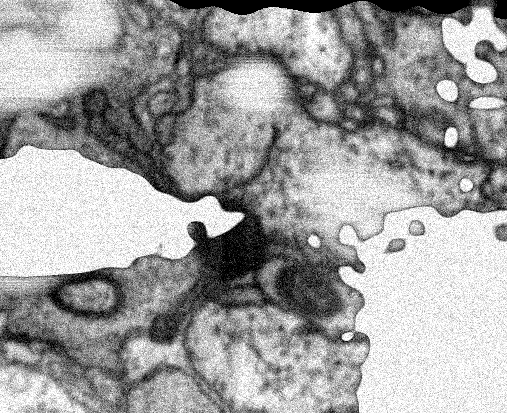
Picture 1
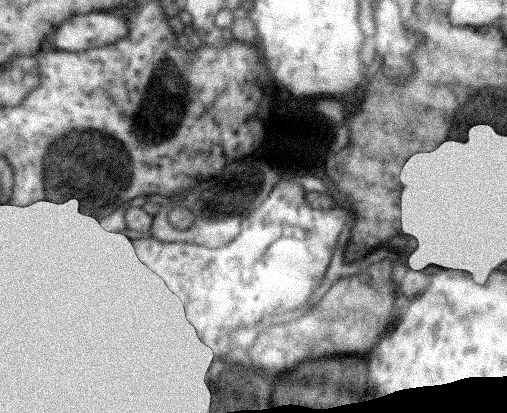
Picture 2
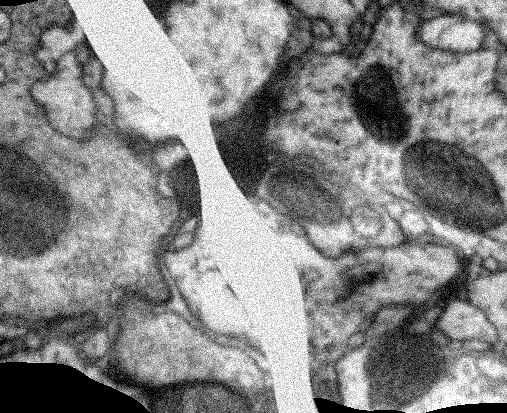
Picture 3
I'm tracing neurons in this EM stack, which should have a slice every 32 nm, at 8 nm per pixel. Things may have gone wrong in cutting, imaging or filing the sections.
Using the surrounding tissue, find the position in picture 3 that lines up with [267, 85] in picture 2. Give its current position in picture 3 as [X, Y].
[271, 94]

